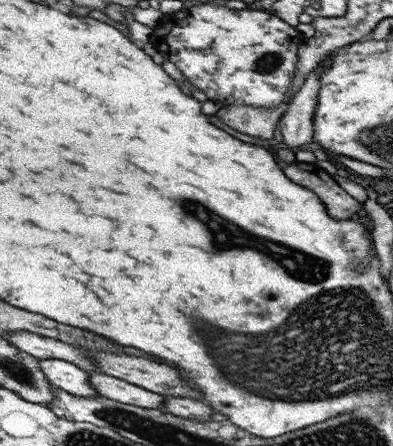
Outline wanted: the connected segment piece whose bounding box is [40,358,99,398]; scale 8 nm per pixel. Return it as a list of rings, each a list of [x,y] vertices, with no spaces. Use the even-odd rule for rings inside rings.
[[[42,358],[40,359],[40,369],[48,377],[50,384],[62,388],[68,394],[84,398],[99,396],[98,391],[90,383],[90,375],[72,362]]]

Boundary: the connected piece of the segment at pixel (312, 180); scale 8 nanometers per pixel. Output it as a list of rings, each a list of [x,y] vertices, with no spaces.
[[[298,162],[284,168],[284,174],[300,184],[316,192],[316,196],[326,206],[326,212],[334,220],[350,220],[362,210],[360,201],[352,198],[324,169],[315,163]]]

